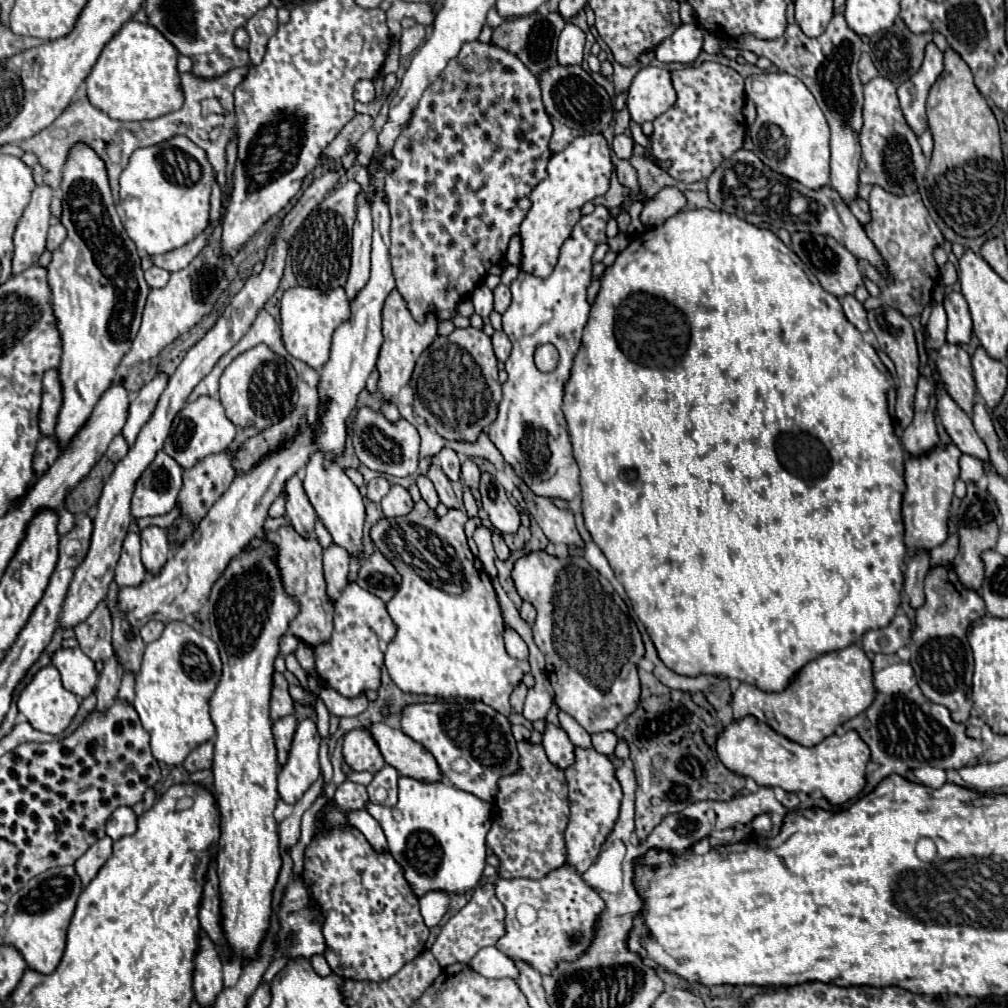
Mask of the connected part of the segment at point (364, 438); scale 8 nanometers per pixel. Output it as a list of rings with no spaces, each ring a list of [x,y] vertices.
[[[361,405],[357,409],[357,415],[353,419],[353,429],[351,429],[351,441],[355,455],[359,461],[369,467],[371,471],[377,473],[389,473],[395,477],[407,477],[417,471],[417,461],[419,461],[419,439],[417,439],[417,429],[405,421],[403,417],[395,423],[387,421],[383,413]]]

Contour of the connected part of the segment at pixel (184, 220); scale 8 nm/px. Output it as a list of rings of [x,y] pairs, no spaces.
[[[185,135],[135,149],[119,183],[125,231],[143,253],[161,255],[179,249],[191,243],[209,223],[213,167],[207,153]]]

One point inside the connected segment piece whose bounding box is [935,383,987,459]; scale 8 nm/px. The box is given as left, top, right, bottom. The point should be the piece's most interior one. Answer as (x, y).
(957, 423)

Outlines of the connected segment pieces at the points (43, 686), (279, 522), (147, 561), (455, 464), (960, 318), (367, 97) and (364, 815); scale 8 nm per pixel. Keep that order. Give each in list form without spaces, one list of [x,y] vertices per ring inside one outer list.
[[[47,665],[33,675],[31,683],[25,685],[25,689],[21,691],[21,695],[17,699],[17,709],[19,709],[19,713],[23,713],[27,717],[27,721],[31,723],[33,729],[51,733],[51,735],[59,735],[67,729],[71,719],[75,717],[75,713],[79,709],[79,701],[71,691],[67,691],[63,687],[59,671],[53,665]]]
[[[281,516],[278,518],[268,517],[265,520],[264,526],[263,526],[265,538],[268,535],[277,532],[277,529],[279,529],[279,527],[281,527],[281,526],[291,526],[290,521],[285,516]]]
[[[151,525],[141,531],[141,559],[149,573],[157,575],[157,571],[161,571],[161,567],[169,559],[167,529]]]
[[[443,447],[443,449],[437,453],[435,459],[439,461],[439,467],[445,471],[445,475],[447,475],[451,481],[459,481],[461,465],[459,465],[459,457],[457,457],[457,453],[455,453],[453,449]]]
[[[949,291],[945,295],[943,307],[945,307],[947,319],[949,319],[947,341],[957,343],[957,345],[969,343],[971,333],[973,333],[973,323],[969,319],[969,307],[967,307],[963,295],[957,291]]]
[[[361,79],[361,81],[357,81],[353,97],[355,97],[357,101],[361,101],[361,103],[371,103],[371,101],[375,99],[375,89],[373,89],[373,83],[371,83],[369,79]]]
[[[365,809],[345,811],[345,819],[347,819],[353,827],[357,827],[377,851],[387,851],[387,841],[385,841],[385,833],[383,833],[381,825],[379,825]]]

